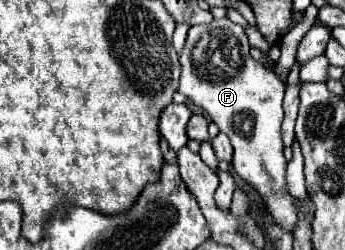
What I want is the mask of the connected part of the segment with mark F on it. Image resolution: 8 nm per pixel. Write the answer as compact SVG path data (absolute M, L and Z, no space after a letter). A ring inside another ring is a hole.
M227 18L191 26L179 62L179 92L187 96L195 106L203 108L209 114L211 122L215 122L219 130L231 138L231 146L235 150L235 172L259 192L273 222L287 232L293 232L299 216L295 198L289 194L285 180L287 160L283 158L281 142L281 102L285 86L281 80L273 70L251 58L245 30Z

